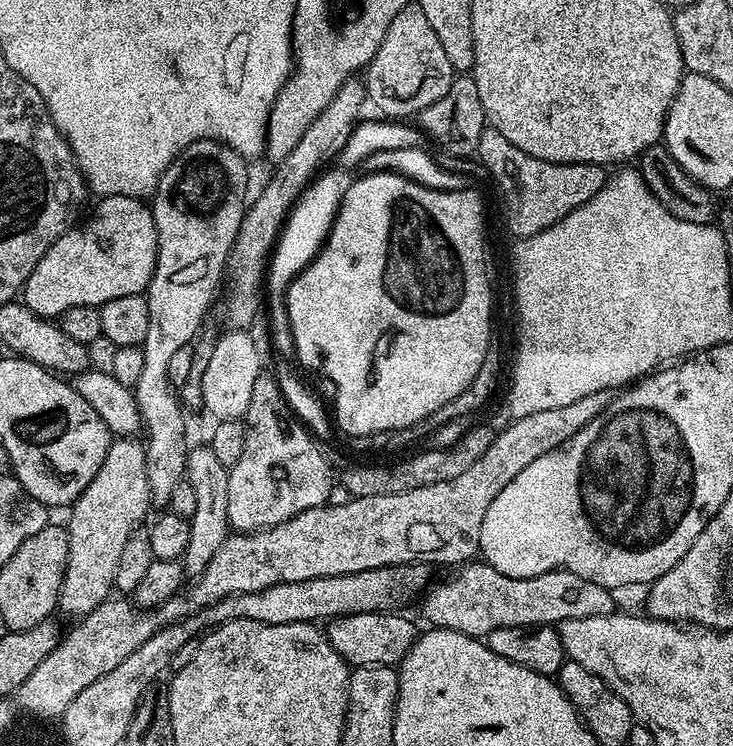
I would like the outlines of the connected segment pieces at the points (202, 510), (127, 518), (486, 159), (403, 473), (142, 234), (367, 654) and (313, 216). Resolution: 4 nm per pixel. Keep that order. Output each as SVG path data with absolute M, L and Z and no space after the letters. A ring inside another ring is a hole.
M210 446L193 447L188 453L186 478L190 486L194 486L194 494L198 497L198 503L190 521L190 542L186 542L186 550L182 557L185 573L189 577L198 577L202 574L202 570L206 570L218 546L222 546L222 542L230 534L226 514L226 498L230 498L228 470L229 468L222 466L222 462L218 462L218 457L214 455L214 450Z
M116 438L108 447L98 474L70 505L72 512L66 521L68 529L68 561L60 591L59 611L71 618L90 614L113 595L118 561L126 538L145 523L144 515L152 504L150 482L146 482L146 454L144 444L136 438Z
M485 127L475 150L486 171L504 195L504 208L508 211L508 228L513 237L533 236L556 224L563 216L582 206L603 186L606 172L599 164L555 164L534 158L526 150L518 150L498 130Z
M492 416L485 424L476 424L453 448L432 448L429 452L420 452L417 456L412 456L409 460L404 460L401 464L360 464L357 468L348 468L344 472L344 488L347 495L352 498L374 498L375 496L385 496L386 494L402 494L406 490L418 490L422 486L434 486L434 482L450 482L450 478L458 478L468 467L474 466L482 454L494 442L497 434L504 429L505 417Z
M106 196L99 201L92 220L85 222L81 228L69 227L42 254L34 274L24 283L23 303L36 304L95 304L97 306L123 296L138 296L147 289L156 269L156 223L152 209L143 199L134 196Z
M392 610L355 612L349 616L329 619L326 624L326 635L330 646L334 646L334 650L338 650L338 654L349 666L399 665L405 654L414 646L418 628L415 628L406 617L395 616L394 613L395 611Z
M328 172L317 175L297 199L279 237L270 260L270 271L266 276L267 287L283 293L288 285L312 263L319 253L327 235L332 231L332 222L340 208L340 199L344 196L346 179L340 172Z

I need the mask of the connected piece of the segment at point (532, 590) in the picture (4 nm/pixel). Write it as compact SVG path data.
M465 562L453 576L437 579L423 593L424 616L433 628L445 628L467 636L487 638L502 626L559 626L570 618L608 616L618 604L609 589L598 586L565 568L543 572L530 578L510 578L486 562Z

